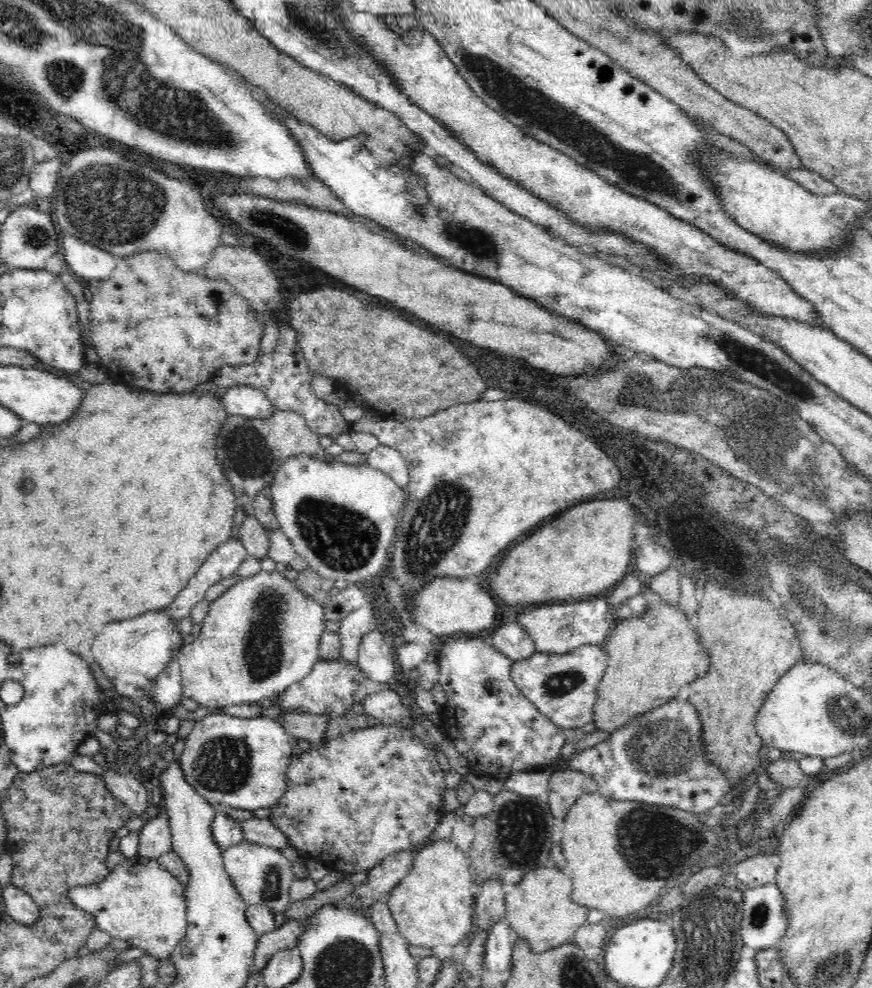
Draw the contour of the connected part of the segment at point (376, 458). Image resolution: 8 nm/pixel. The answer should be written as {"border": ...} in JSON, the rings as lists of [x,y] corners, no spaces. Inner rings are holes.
{"border":[[[381,444],[367,453],[367,464],[390,476],[398,486],[406,488],[409,468],[400,451]]]}

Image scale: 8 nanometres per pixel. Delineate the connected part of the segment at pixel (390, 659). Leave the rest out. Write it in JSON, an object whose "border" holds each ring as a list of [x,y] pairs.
{"border":[[[377,629],[363,637],[358,650],[357,665],[364,671],[366,678],[388,683],[394,676],[394,666],[397,664],[390,650],[391,645]]]}

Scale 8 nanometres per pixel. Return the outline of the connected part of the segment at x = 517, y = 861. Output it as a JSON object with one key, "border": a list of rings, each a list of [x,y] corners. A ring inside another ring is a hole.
{"border":[[[506,787],[494,795],[492,812],[475,817],[474,840],[468,856],[471,860],[475,889],[496,875],[506,892],[530,870],[550,866],[552,834],[559,829],[559,822],[552,816],[547,795],[542,797],[520,796]]]}

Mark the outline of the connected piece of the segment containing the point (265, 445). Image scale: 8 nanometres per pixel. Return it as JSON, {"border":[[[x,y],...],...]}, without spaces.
{"border":[[[276,409],[267,419],[244,418],[228,413],[217,432],[216,456],[222,468],[228,468],[224,474],[246,516],[254,514],[254,499],[259,492],[267,492],[277,468],[286,459],[294,455],[314,456],[321,449],[319,436],[307,427],[303,416],[296,411]]]}

